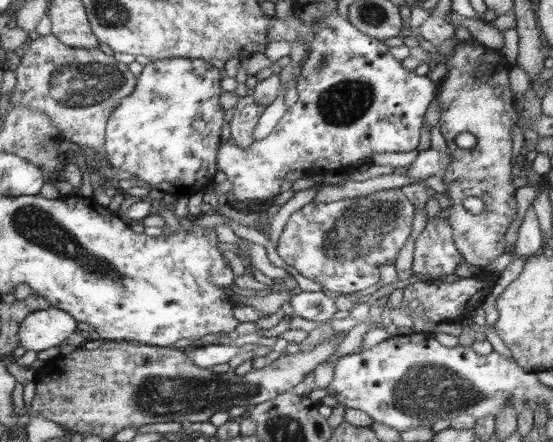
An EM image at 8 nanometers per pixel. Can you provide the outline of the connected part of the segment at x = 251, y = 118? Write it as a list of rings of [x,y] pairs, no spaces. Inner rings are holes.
[[[245,95],[238,97],[238,104],[233,109],[234,114],[228,124],[231,137],[240,149],[248,149],[254,144],[254,136],[252,136],[254,126],[258,124],[258,118],[264,112],[264,106],[257,104],[252,95]]]

